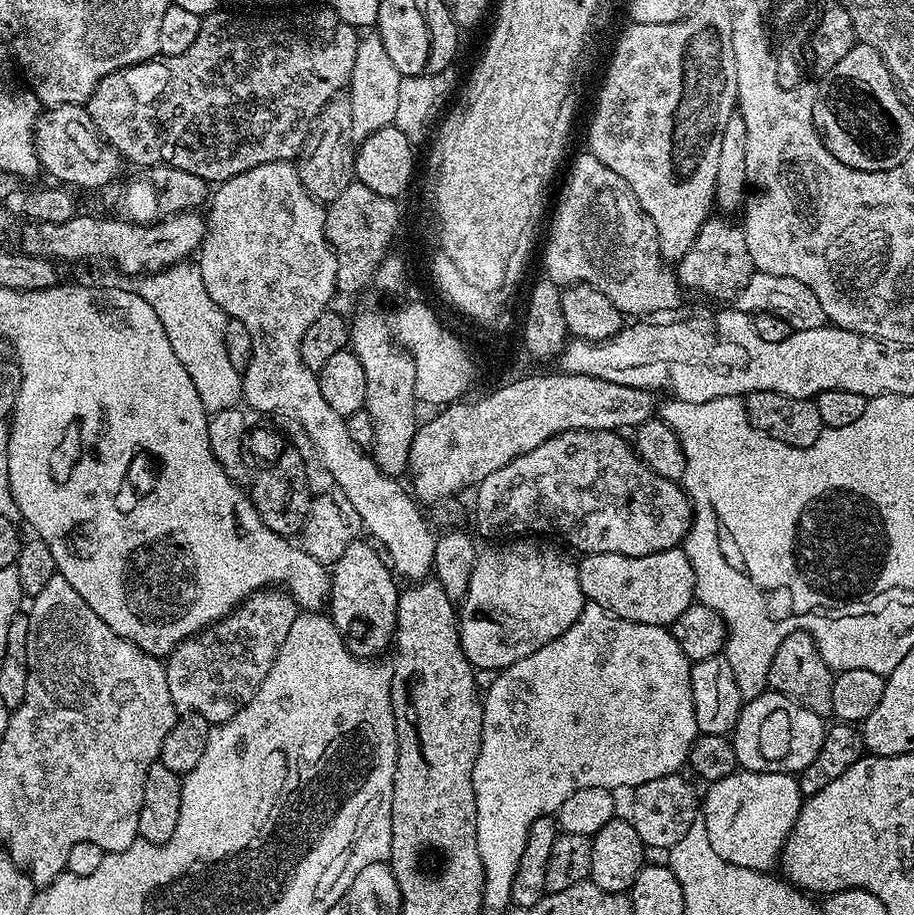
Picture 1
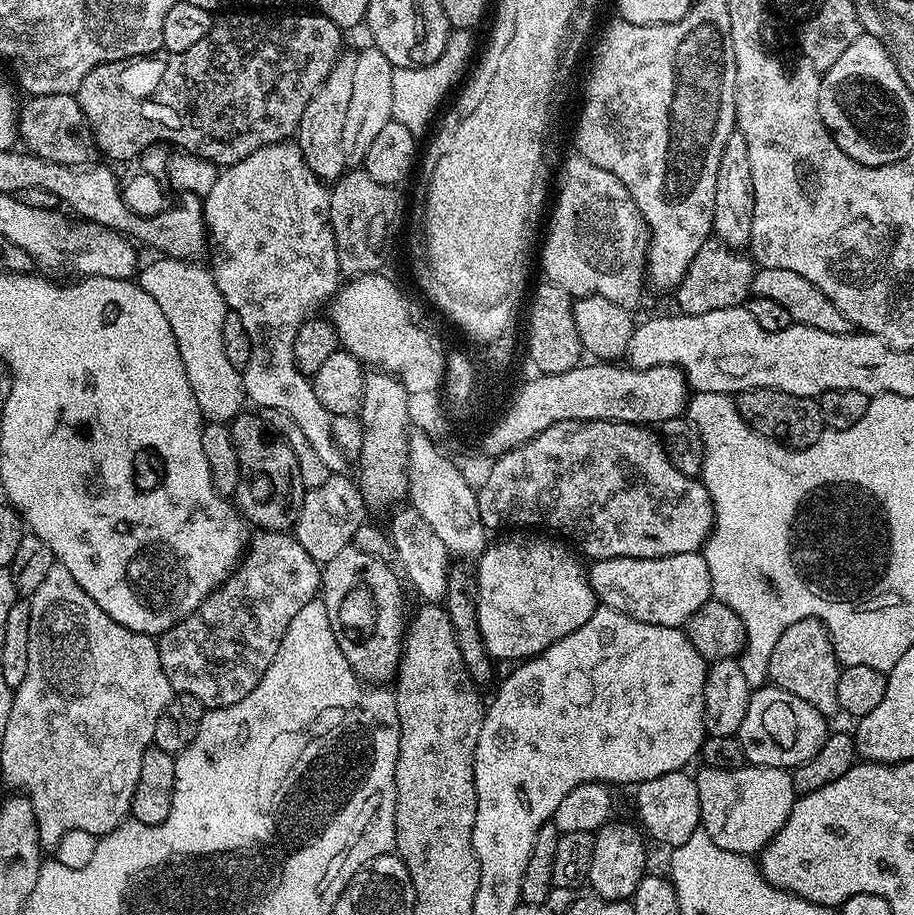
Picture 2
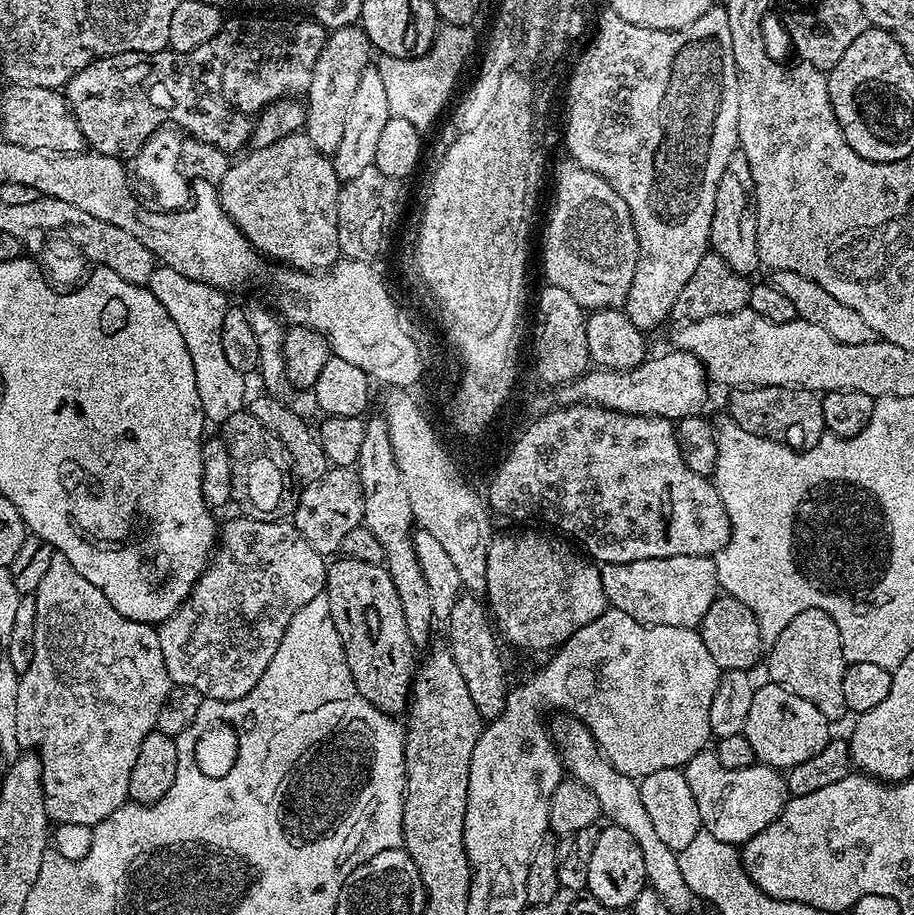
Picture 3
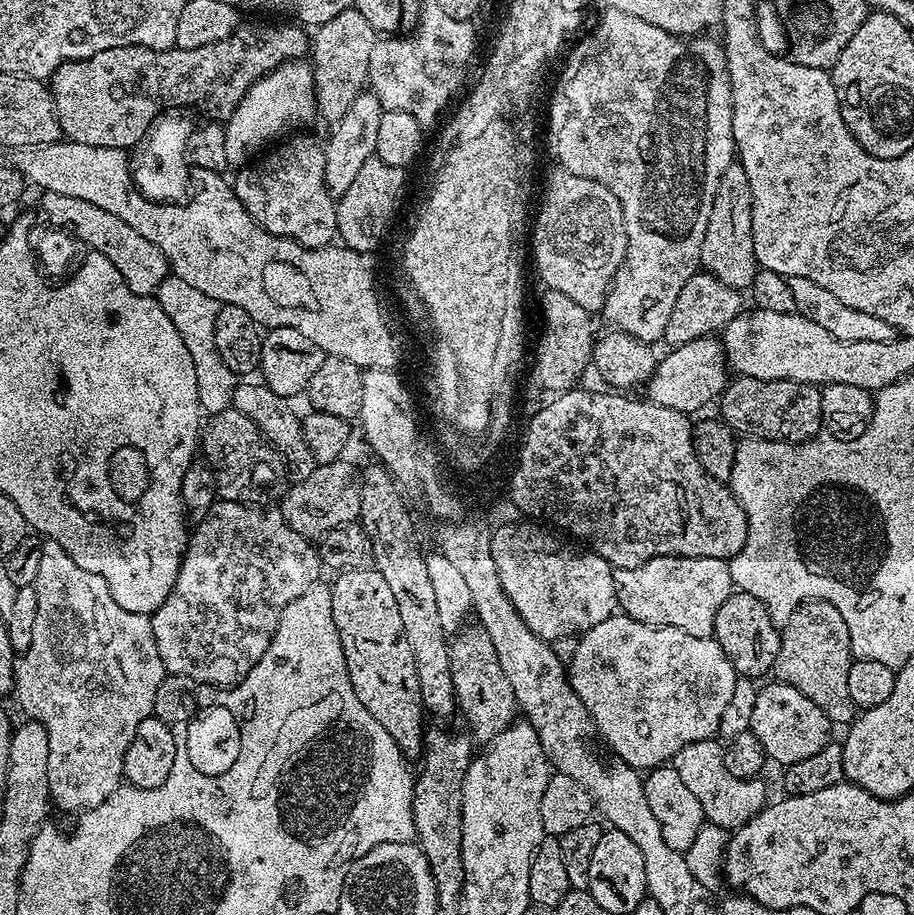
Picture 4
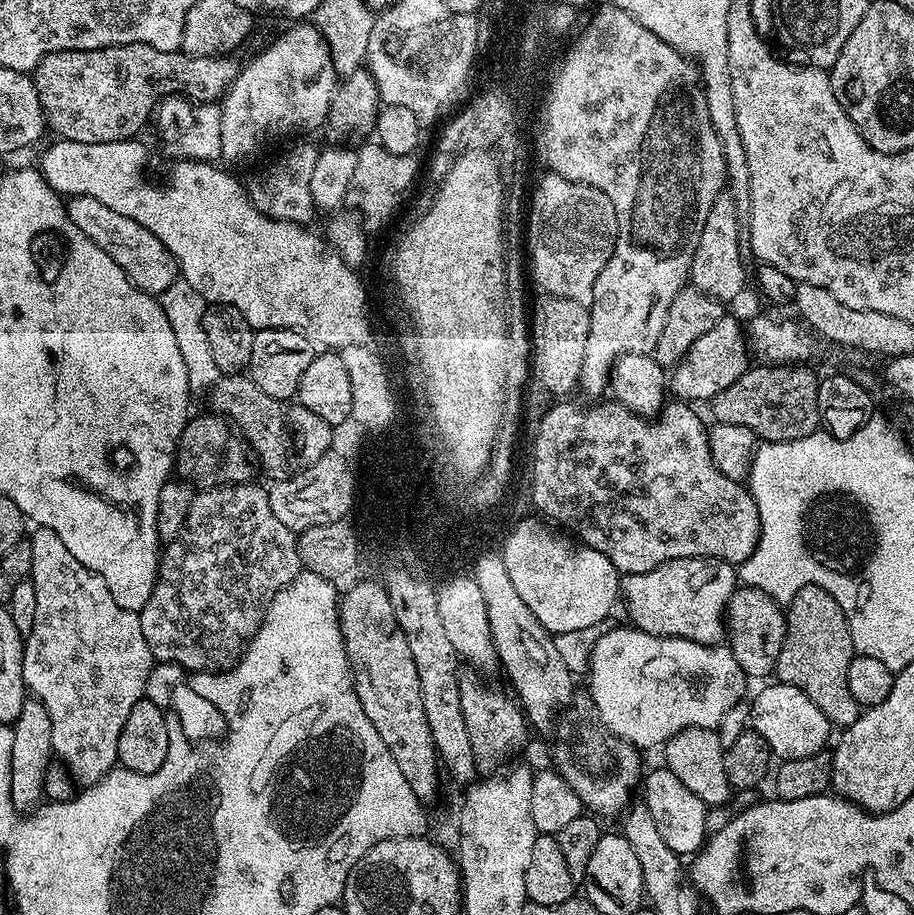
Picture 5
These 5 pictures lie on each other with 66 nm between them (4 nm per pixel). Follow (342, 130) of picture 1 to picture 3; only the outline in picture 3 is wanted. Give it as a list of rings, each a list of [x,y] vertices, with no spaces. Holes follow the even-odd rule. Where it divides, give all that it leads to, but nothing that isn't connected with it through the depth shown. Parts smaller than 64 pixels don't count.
[[[333,28],[328,32],[328,41],[322,46],[322,54],[318,54],[318,62],[314,64],[314,74],[306,93],[303,126],[310,142],[314,142],[320,152],[331,154],[338,150],[338,142],[342,140],[342,130],[346,126],[346,114],[350,111],[350,102],[373,56],[372,43],[363,28]]]

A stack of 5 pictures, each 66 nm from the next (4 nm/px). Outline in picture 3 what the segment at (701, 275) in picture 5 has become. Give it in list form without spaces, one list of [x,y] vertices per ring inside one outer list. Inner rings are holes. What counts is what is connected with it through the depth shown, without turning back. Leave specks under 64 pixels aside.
[[[736,151],[726,162],[726,170],[722,170],[722,178],[718,178],[718,194],[714,198],[714,218],[710,222],[711,251],[716,253],[730,270],[739,276],[751,277],[755,268],[761,267],[758,254],[758,230],[756,229],[756,210],[754,196],[750,191],[752,175],[750,162],[746,162],[746,154]]]

